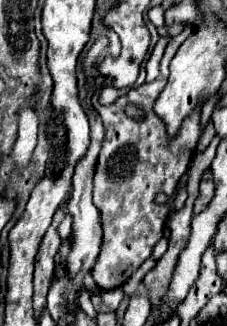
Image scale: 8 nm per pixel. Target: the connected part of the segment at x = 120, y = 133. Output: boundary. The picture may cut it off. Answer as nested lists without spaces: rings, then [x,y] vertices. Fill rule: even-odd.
[[[186,27],[180,35],[172,37],[164,57],[160,61],[160,75],[154,83],[144,83],[140,87],[132,87],[128,91],[128,95],[118,97],[112,105],[104,107],[106,117],[102,117],[104,127],[106,127],[106,139],[98,157],[98,165],[96,165],[96,175],[94,175],[94,203],[102,215],[102,229],[104,229],[104,241],[102,241],[102,251],[98,255],[98,261],[92,269],[92,277],[98,283],[100,289],[110,291],[116,289],[120,285],[124,285],[128,281],[128,277],[152,255],[154,245],[162,239],[164,235],[164,227],[166,227],[166,219],[168,219],[168,205],[156,205],[154,197],[156,193],[166,193],[168,197],[172,197],[172,193],[176,191],[176,185],[180,181],[180,177],[186,173],[194,153],[196,153],[196,145],[200,139],[200,109],[196,109],[196,113],[192,113],[192,117],[188,117],[188,121],[184,121],[184,125],[180,127],[180,133],[176,133],[176,141],[168,141],[168,133],[164,133],[164,121],[160,121],[160,117],[156,117],[154,113],[154,103],[156,97],[162,93],[166,81],[168,81],[168,63],[174,57],[176,49],[192,35],[192,29]],[[126,103],[134,103],[138,107],[144,107],[146,119],[144,121],[132,121],[126,113],[124,107]]]

